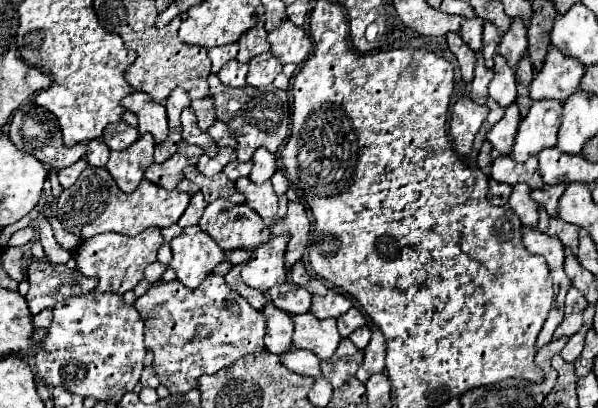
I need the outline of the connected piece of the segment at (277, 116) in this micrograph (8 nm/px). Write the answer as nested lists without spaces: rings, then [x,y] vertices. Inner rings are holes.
[[[215,74],[209,76],[209,84],[213,92],[211,96],[215,100],[217,120],[225,122],[237,138],[237,160],[249,162],[253,158],[253,152],[261,146],[265,146],[269,152],[275,154],[287,142],[291,120],[289,120],[289,100],[285,90],[279,90],[273,84],[269,84],[267,88],[253,88],[253,86],[229,88],[221,84]]]

